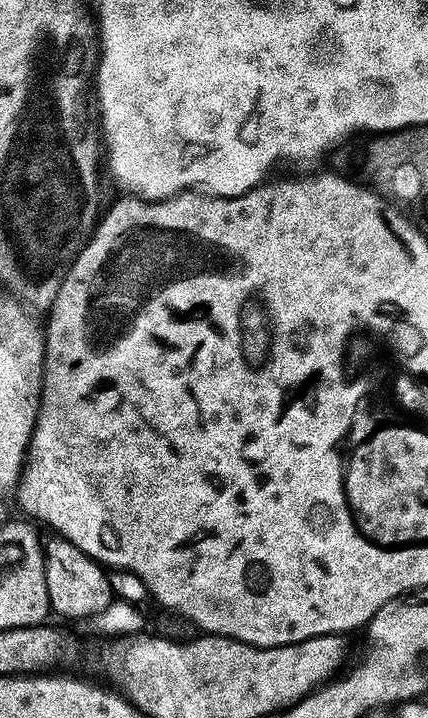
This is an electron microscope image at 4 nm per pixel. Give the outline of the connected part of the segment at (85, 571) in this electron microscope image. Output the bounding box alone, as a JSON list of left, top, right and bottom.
[45,536,114,618]

